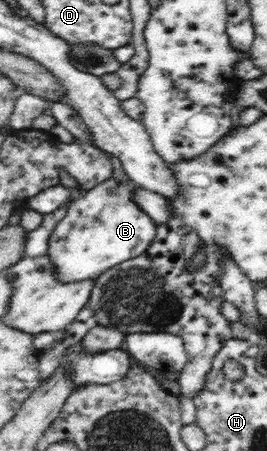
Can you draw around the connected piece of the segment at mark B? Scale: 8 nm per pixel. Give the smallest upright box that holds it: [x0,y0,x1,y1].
[48,177,156,283]

